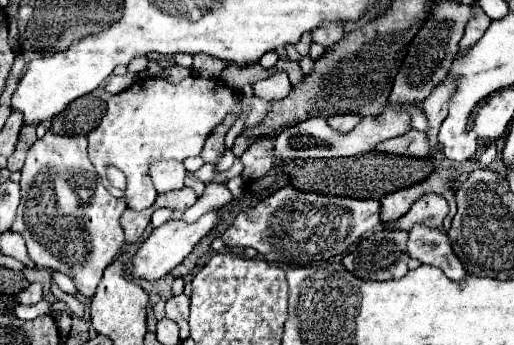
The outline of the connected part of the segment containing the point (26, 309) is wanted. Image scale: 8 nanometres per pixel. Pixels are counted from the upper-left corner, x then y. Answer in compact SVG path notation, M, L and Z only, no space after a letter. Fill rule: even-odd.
M40 301L40 303L36 303L36 305L18 305L16 307L16 317L20 317L20 319L36 319L38 315L44 315L44 313L52 313L52 307L50 307L50 303L48 301Z

